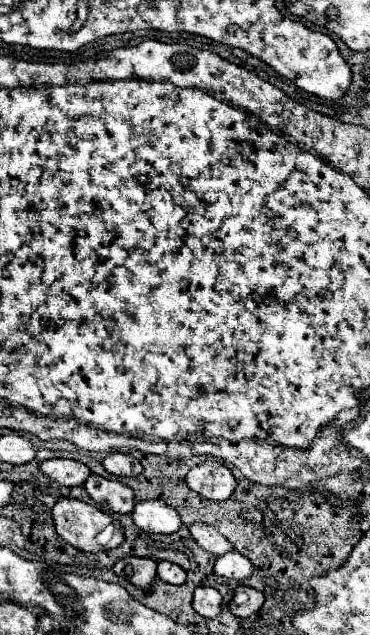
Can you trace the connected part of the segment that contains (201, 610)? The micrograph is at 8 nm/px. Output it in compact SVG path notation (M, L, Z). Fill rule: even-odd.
M198 586L194 590L192 606L200 616L216 618L220 614L220 604L222 604L222 596L220 596L218 590L208 588L208 586Z

